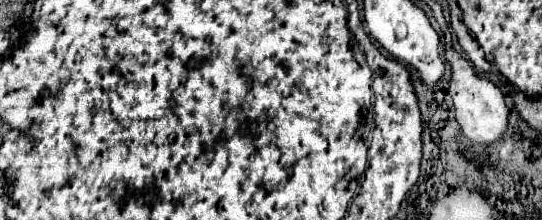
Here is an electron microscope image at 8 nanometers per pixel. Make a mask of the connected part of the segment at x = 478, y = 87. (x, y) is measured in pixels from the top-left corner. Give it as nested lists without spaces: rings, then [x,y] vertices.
[[[449,47],[449,51],[445,51],[445,55],[447,55],[447,61],[451,63],[451,71],[453,71],[449,91],[451,91],[453,105],[455,105],[455,117],[457,117],[457,123],[461,125],[463,135],[481,145],[491,145],[491,143],[501,141],[507,131],[507,115],[509,115],[503,93],[489,79],[477,77],[471,63],[465,61],[453,47]]]

